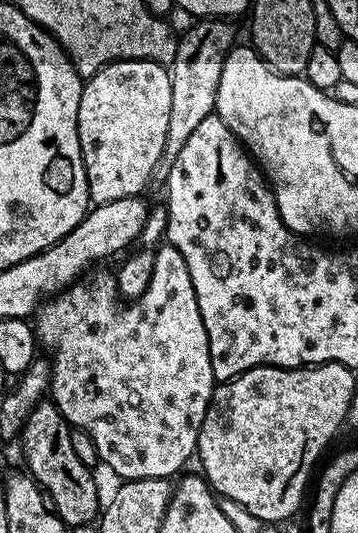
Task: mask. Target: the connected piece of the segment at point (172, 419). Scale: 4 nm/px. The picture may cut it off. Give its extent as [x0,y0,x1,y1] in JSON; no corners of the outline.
[32,243,216,481]

